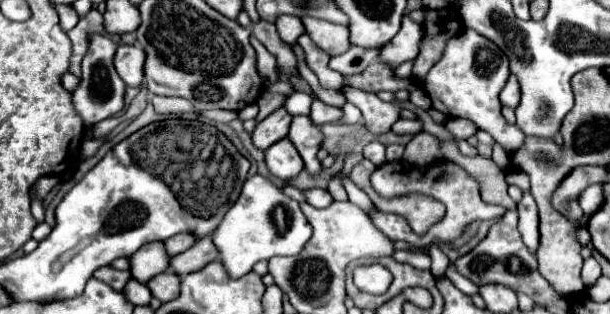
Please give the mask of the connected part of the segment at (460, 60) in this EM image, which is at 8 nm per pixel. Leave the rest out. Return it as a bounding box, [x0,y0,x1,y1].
[425,29,525,155]

